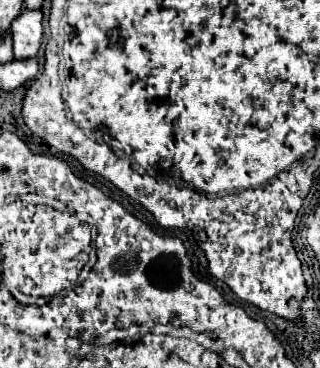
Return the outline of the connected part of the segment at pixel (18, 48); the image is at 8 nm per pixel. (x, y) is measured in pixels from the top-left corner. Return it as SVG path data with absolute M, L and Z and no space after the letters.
M27 11L11 25L15 59L35 59L43 43L43 15L41 11Z

